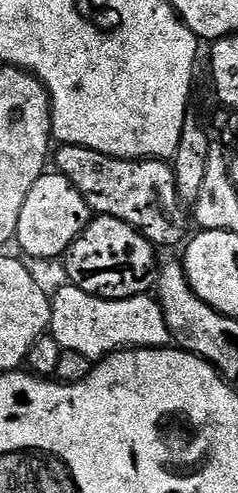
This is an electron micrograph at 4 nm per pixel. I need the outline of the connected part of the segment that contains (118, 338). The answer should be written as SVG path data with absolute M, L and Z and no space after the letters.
M64 283L51 296L49 332L62 349L77 351L91 361L125 348L167 348L173 337L168 331L162 305L149 294L106 300L88 295L75 285Z

